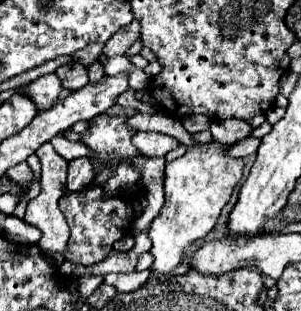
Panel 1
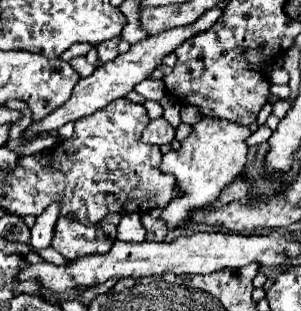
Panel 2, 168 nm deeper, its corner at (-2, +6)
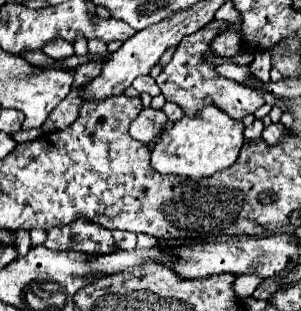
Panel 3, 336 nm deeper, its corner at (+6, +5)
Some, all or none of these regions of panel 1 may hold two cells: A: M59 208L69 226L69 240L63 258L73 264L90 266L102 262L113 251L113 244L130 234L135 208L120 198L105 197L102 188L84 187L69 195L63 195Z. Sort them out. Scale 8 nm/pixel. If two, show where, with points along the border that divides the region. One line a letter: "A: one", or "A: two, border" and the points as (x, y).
A: one

